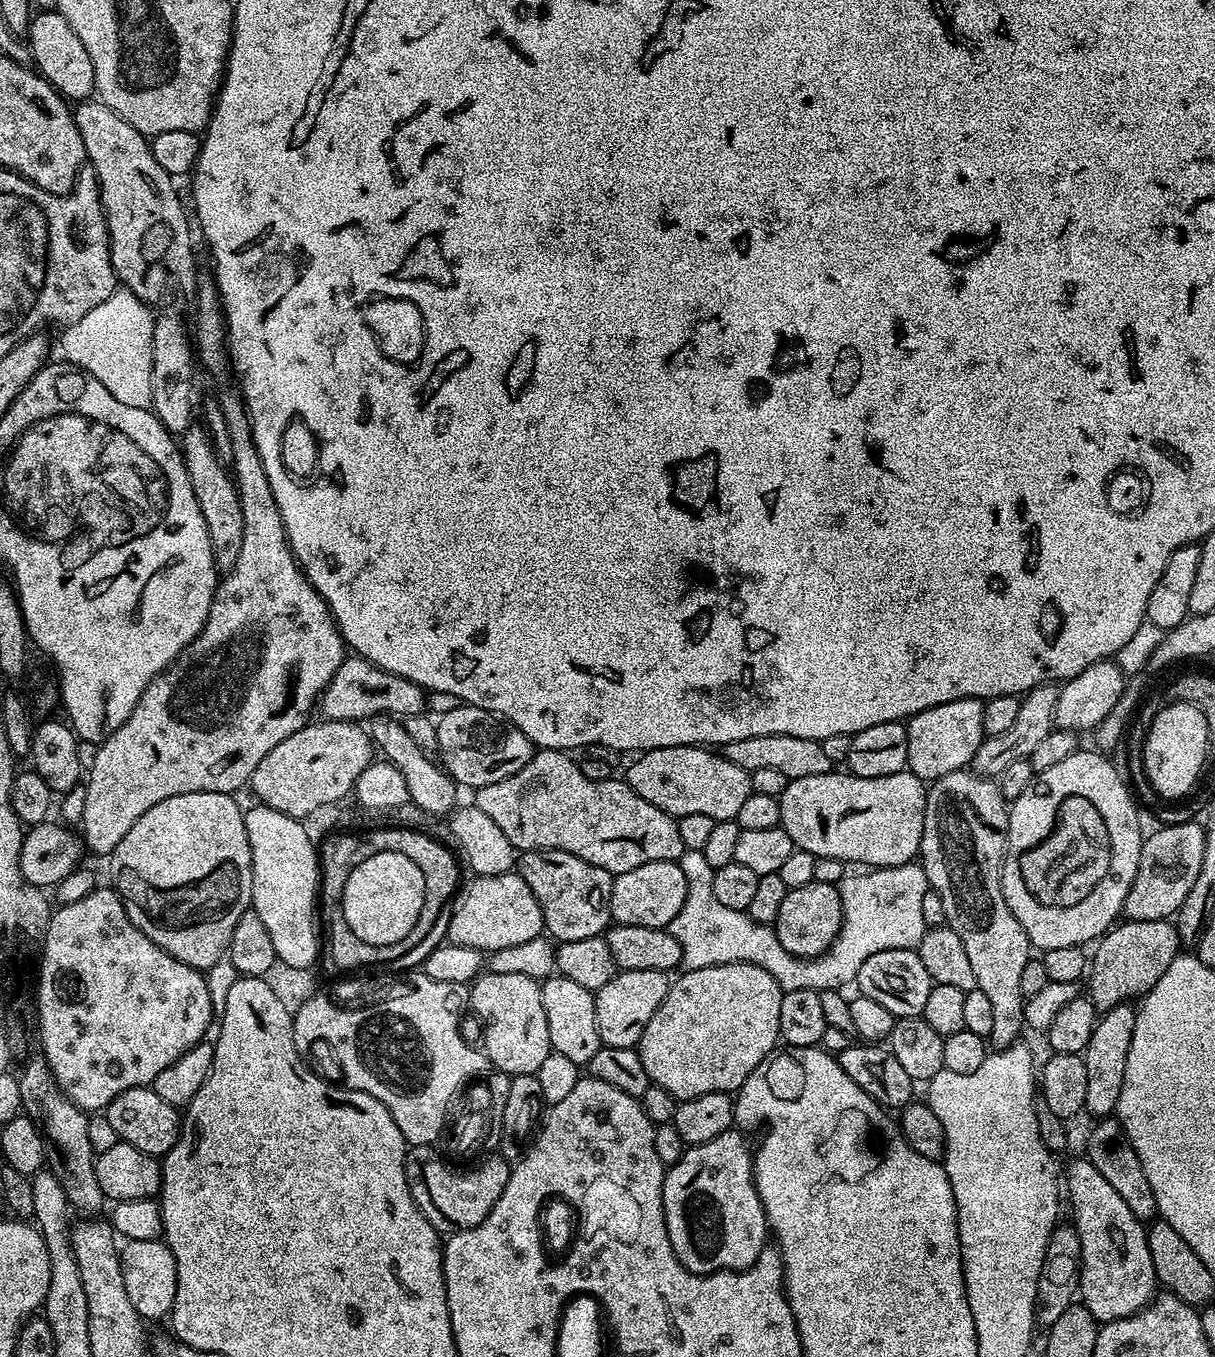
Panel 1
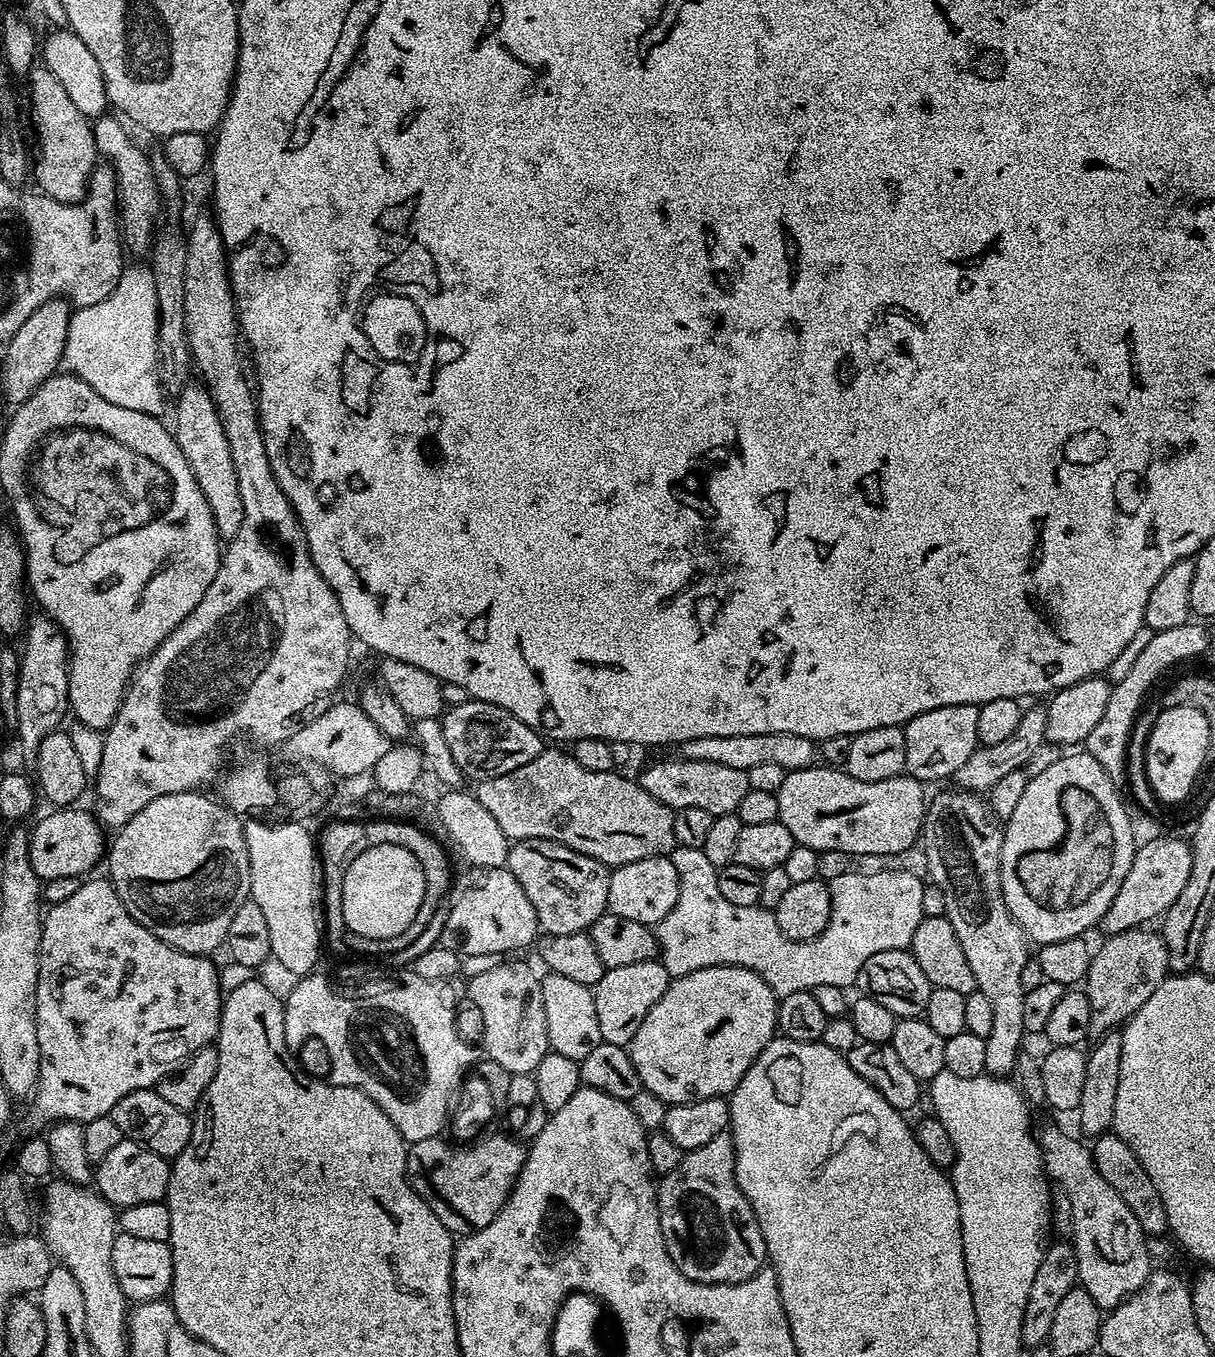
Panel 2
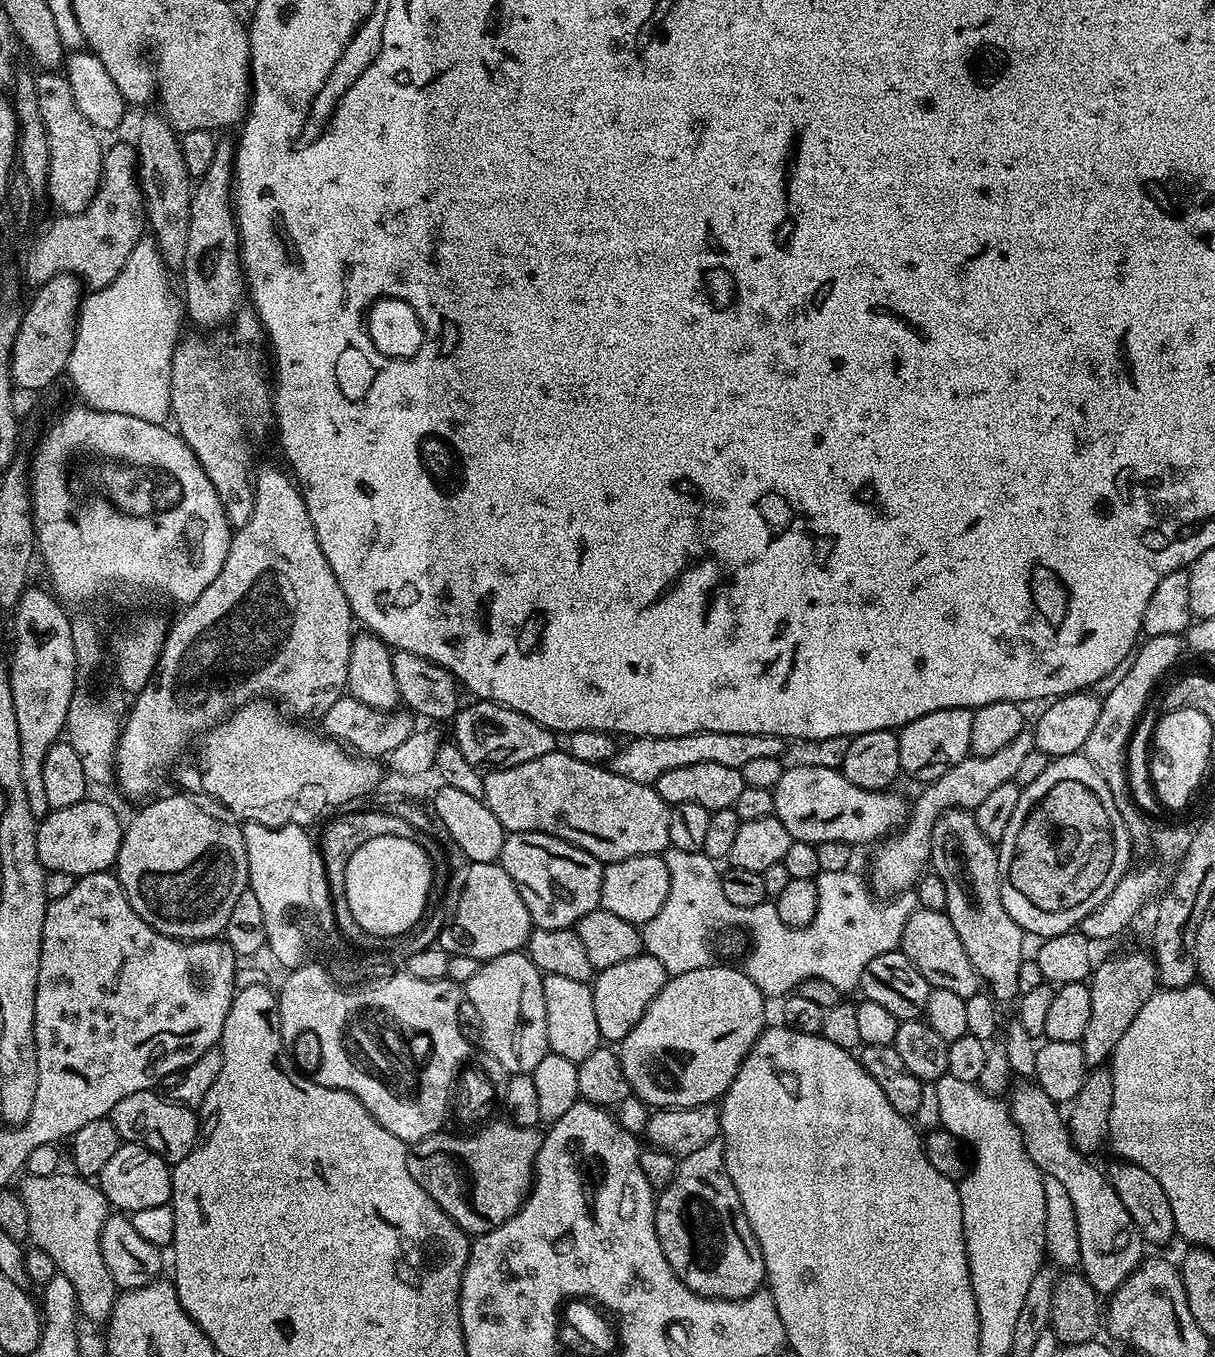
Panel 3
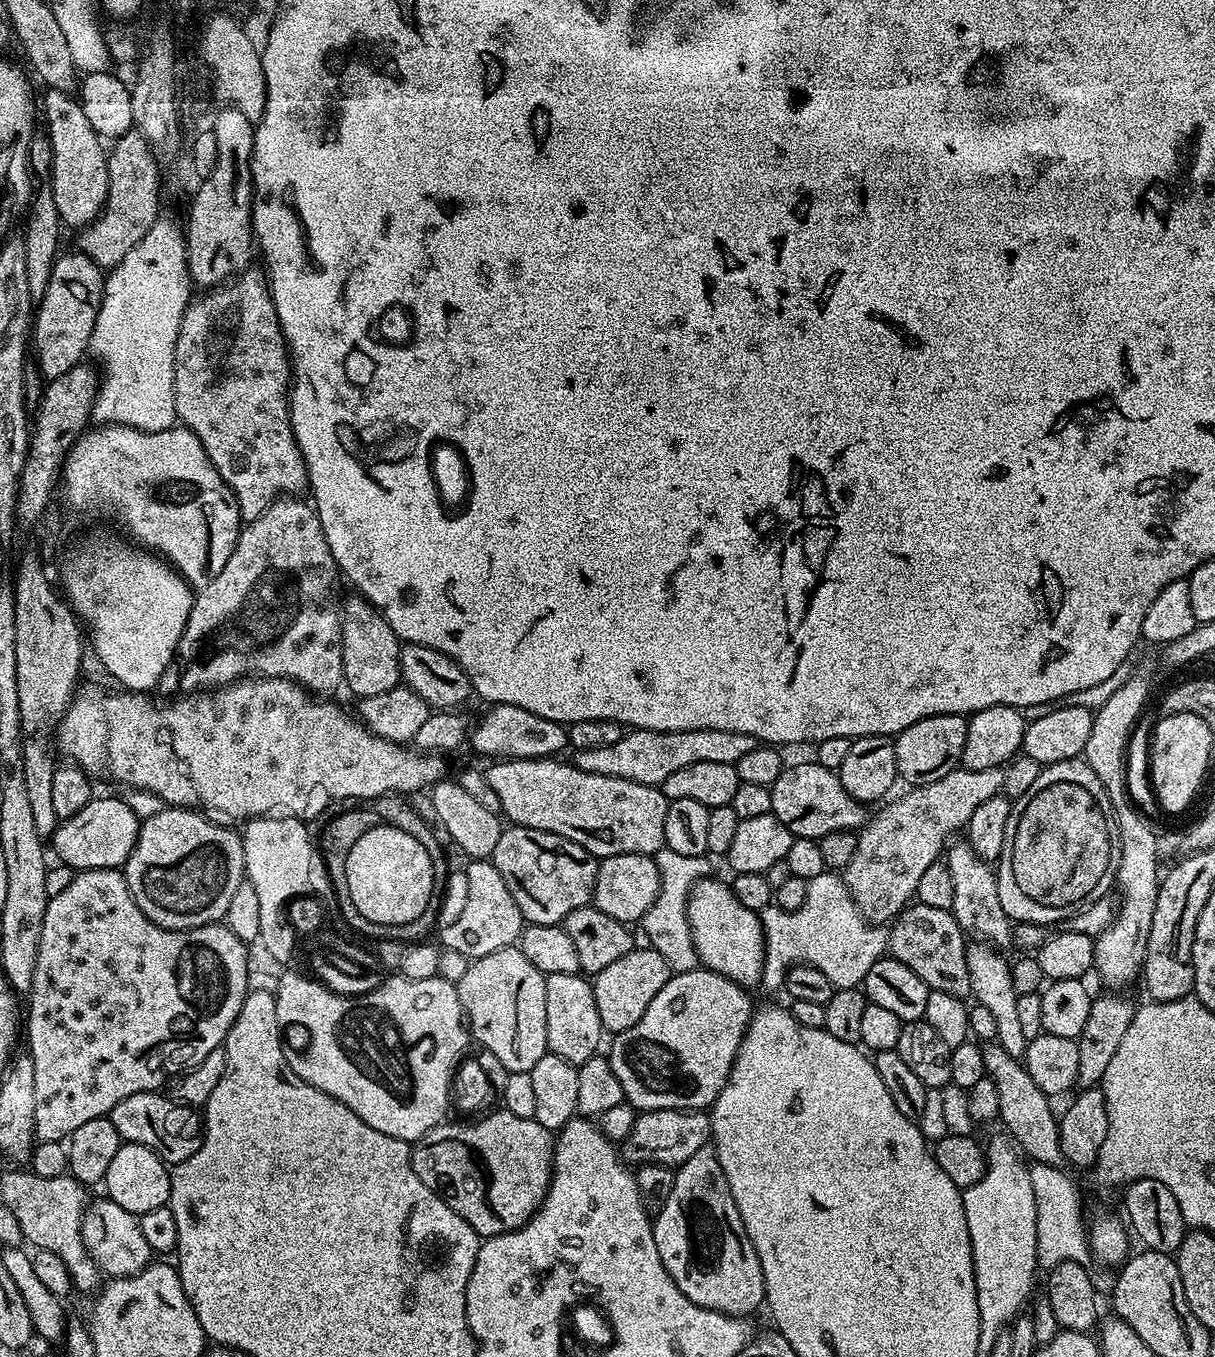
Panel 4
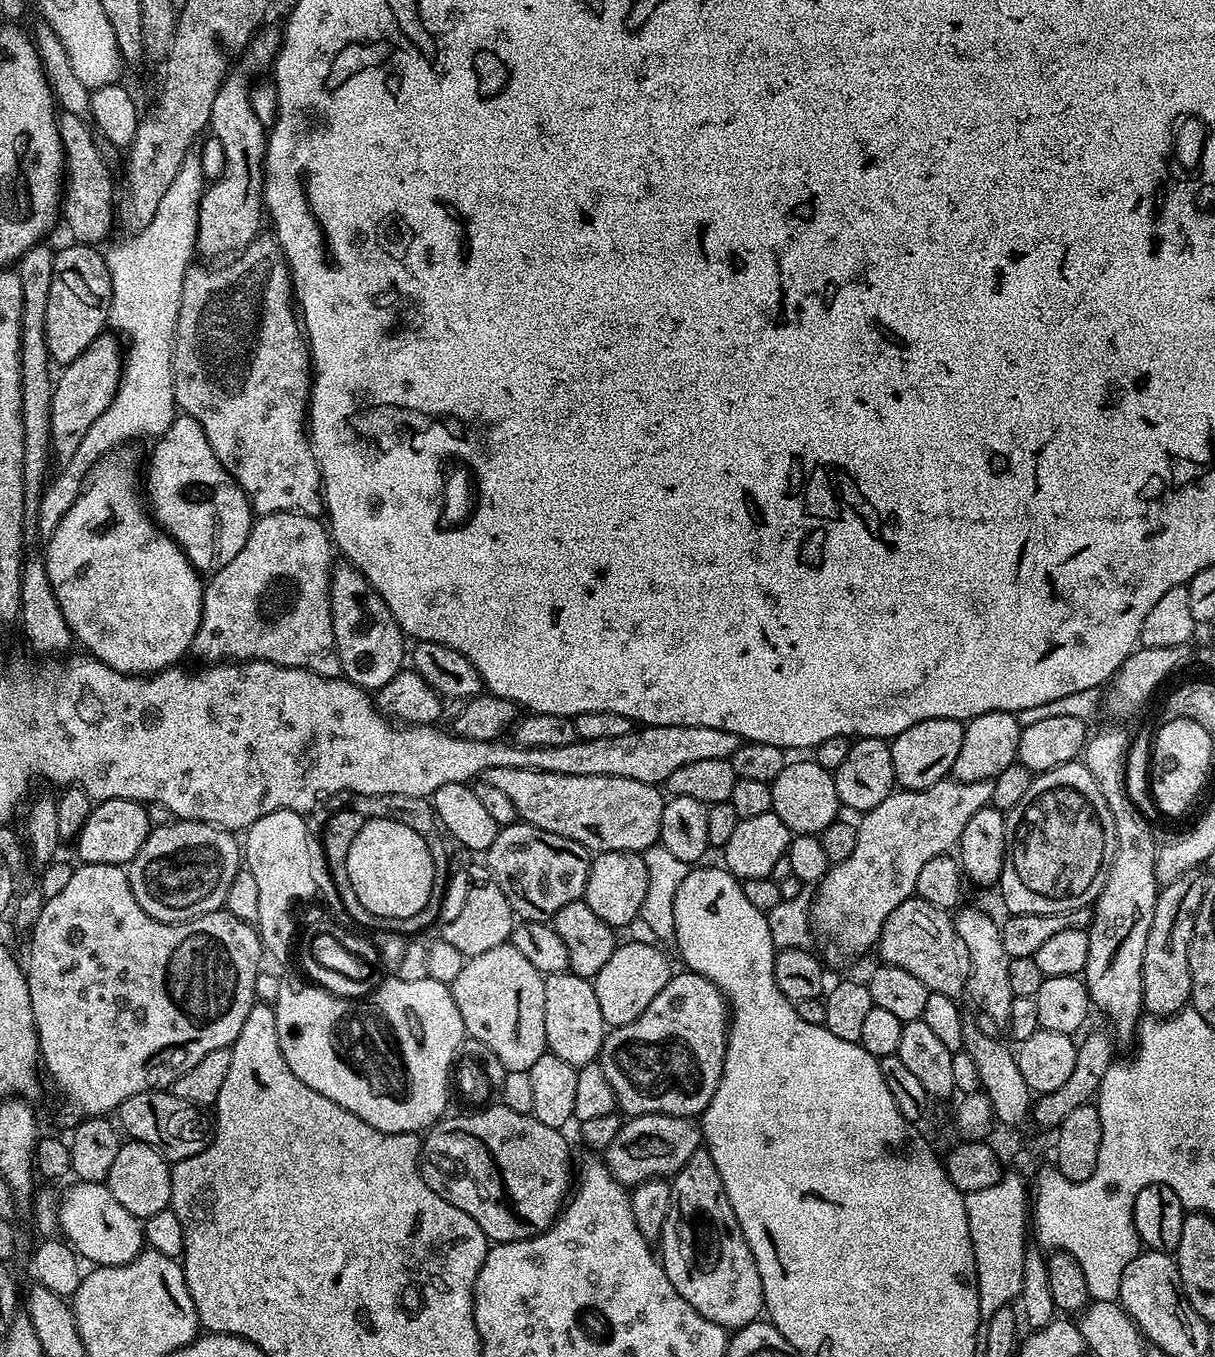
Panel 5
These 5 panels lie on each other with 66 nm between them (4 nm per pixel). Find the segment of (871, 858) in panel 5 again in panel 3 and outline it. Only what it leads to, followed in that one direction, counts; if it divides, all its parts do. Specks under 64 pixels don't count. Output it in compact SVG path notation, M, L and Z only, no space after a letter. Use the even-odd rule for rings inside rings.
M1025 730L1018 734L1018 738L1014 738L1014 742L1006 742L1006 746L1002 746L1002 750L997 753L986 756L970 754L958 762L958 766L946 770L942 778L925 783L921 787L924 789L921 790L920 797L911 801L902 830L891 833L890 838L875 849L877 852L872 856L872 880L870 876L873 893L880 898L892 898L915 889L932 855L932 831L936 819L948 808L976 809L996 787L1002 786L1002 782L1016 779L1026 754L1034 751L1035 746L1036 739L1032 737L1031 731Z

